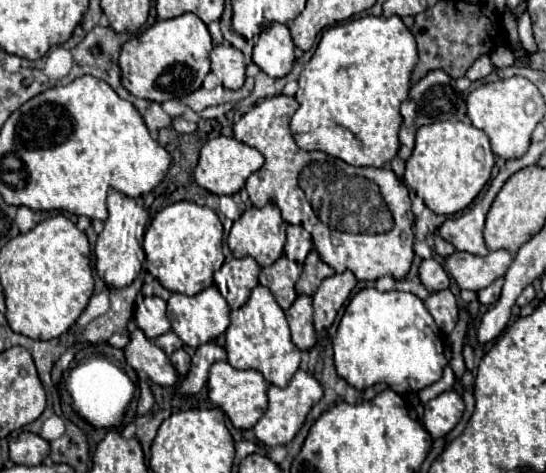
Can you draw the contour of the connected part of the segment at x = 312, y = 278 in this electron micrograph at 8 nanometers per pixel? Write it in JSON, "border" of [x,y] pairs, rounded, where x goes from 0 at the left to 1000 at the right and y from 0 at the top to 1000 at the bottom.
{"border":[[[573,526],[559,548],[559,564],[555,564],[555,577],[551,577],[540,611],[544,611],[544,619],[573,624],[577,611],[584,607],[584,598],[606,581],[614,581],[614,573],[599,556],[592,556],[584,535]]]}

